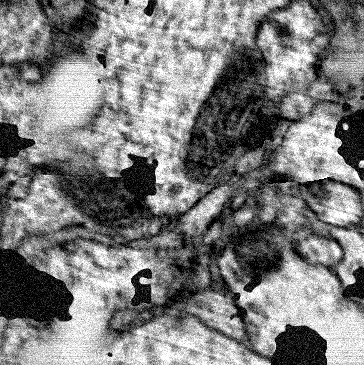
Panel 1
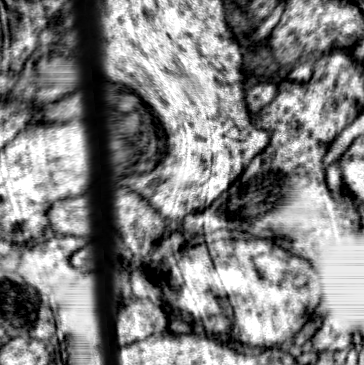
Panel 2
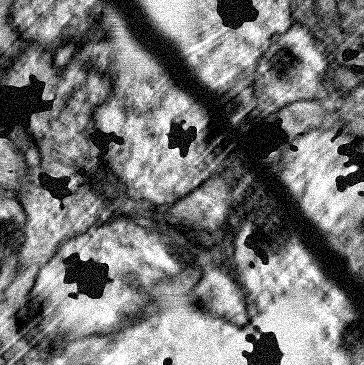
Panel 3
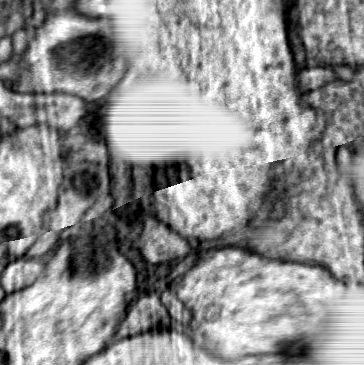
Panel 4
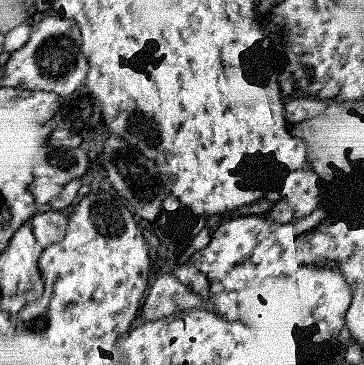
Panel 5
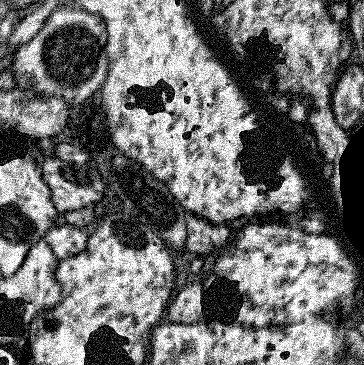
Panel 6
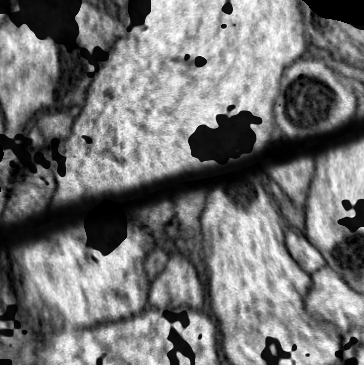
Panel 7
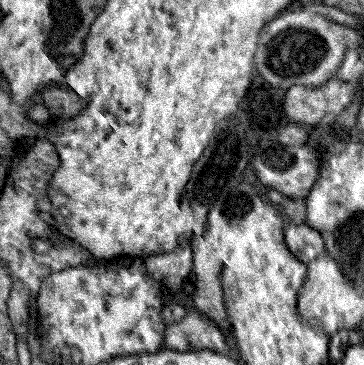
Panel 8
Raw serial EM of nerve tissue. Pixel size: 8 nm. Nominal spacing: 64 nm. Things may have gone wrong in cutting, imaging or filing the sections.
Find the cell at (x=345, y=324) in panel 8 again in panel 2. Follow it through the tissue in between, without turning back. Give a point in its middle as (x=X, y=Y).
(x=46, y=271)

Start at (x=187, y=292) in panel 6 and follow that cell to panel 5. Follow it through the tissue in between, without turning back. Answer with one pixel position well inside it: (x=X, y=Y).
(x=167, y=296)

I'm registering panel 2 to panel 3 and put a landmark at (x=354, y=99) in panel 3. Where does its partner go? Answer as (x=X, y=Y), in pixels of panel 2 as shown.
(x=19, y=96)

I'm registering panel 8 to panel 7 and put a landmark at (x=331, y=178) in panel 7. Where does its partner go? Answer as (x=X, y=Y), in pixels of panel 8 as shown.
(x=334, y=176)

